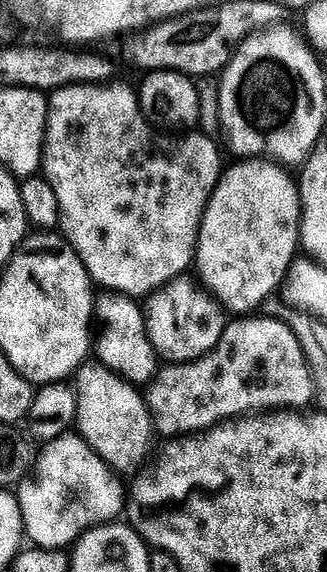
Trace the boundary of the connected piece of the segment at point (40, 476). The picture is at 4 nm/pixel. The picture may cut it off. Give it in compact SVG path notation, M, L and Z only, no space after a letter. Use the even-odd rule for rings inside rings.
M68 432L56 439L55 446L47 442L42 447L43 452L37 462L35 474L17 490L24 533L32 545L47 551L72 547L92 528L116 521L125 508L125 492L123 496L123 488L117 480L119 478L83 438ZM69 468L73 468L73 474L69 472ZM69 480L73 480L73 490L83 490L73 492L73 506L71 500L67 500L71 492L59 492L63 490L63 484L71 484Z

